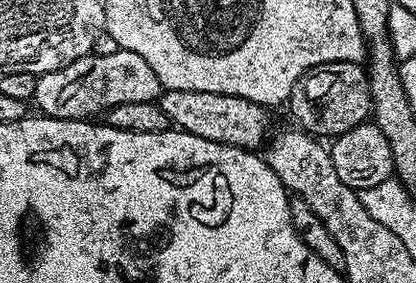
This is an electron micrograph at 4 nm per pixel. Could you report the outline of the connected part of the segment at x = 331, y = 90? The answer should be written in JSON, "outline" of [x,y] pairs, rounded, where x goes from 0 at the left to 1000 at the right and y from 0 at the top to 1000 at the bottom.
{"outline":[[[776,223],[736,254],[707,300],[690,375],[719,445],[752,484],[805,484],[851,456],[897,403],[885,254],[865,223]]]}

